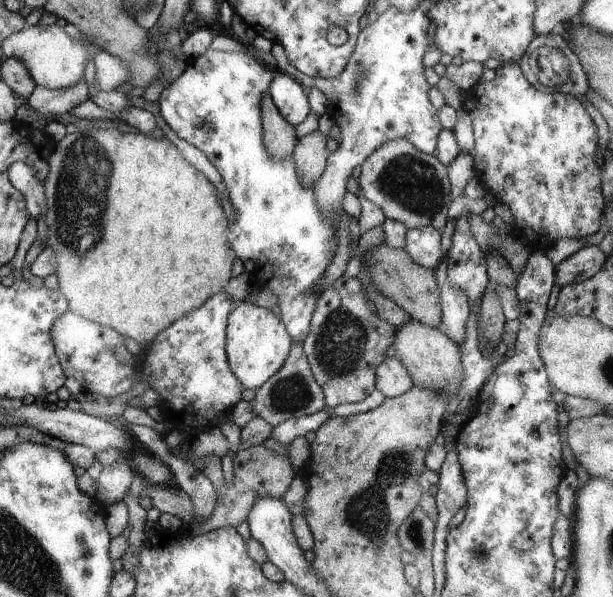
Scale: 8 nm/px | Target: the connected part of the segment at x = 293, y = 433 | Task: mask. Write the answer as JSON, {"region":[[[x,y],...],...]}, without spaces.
{"region":[[[327,406],[322,411],[312,415],[287,419],[272,429],[272,438],[276,439],[278,443],[282,443],[282,445],[288,445],[300,436],[304,436],[310,431],[318,430],[331,417],[332,408]]]}

